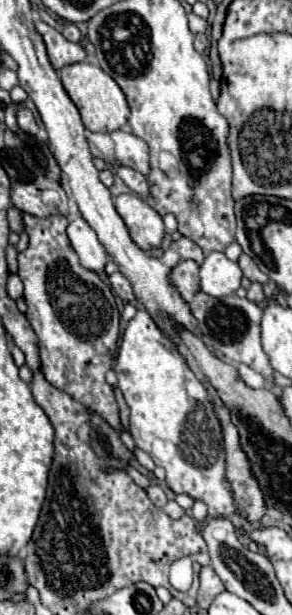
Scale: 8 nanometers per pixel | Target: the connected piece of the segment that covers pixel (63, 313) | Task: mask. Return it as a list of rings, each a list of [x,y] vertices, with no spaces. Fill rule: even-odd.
[[[22,215],[26,223],[26,233],[30,237],[30,245],[24,253],[18,255],[18,275],[24,283],[24,301],[28,305],[26,319],[30,321],[36,337],[38,337],[38,349],[40,349],[40,369],[44,373],[44,379],[54,385],[56,389],[68,393],[76,401],[80,401],[88,411],[98,413],[102,419],[110,423],[118,433],[122,431],[118,405],[114,399],[114,391],[106,383],[106,373],[112,367],[114,355],[116,355],[116,343],[118,343],[118,307],[114,301],[114,295],[110,287],[92,271],[80,267],[76,251],[72,251],[70,239],[66,235],[68,219],[64,215],[52,215],[46,219],[34,217],[34,215]]]

